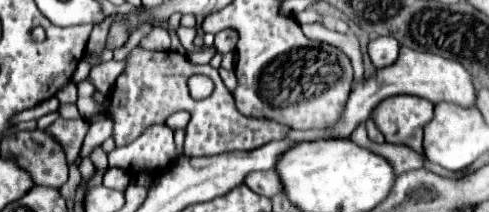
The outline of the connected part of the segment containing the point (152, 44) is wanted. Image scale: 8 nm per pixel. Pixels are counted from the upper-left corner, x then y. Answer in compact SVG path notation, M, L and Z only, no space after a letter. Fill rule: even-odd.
M152 28L148 36L144 36L138 44L146 50L170 50L170 36L164 28Z

